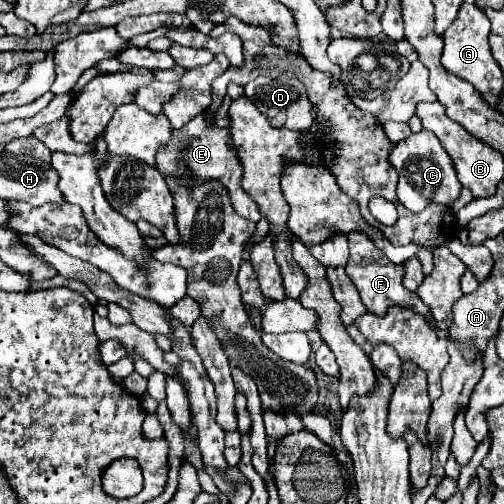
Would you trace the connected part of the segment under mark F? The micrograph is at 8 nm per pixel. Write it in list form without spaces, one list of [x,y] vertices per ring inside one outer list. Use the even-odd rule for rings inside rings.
[[[351,231],[349,235],[349,263],[347,263],[347,275],[353,281],[353,285],[359,291],[359,297],[363,301],[363,305],[367,307],[367,311],[375,313],[375,315],[385,315],[387,309],[391,305],[401,305],[401,307],[415,307],[417,303],[421,303],[421,299],[403,287],[403,275],[405,275],[405,267],[403,265],[395,265],[391,263],[381,249],[377,249],[373,245],[373,241],[359,231]]]

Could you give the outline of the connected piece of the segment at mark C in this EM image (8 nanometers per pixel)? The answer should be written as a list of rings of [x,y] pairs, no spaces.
[[[421,131],[397,143],[395,151],[391,151],[391,165],[399,173],[397,201],[409,211],[423,211],[431,201],[443,207],[451,207],[461,195],[463,187],[455,175],[451,157],[443,151],[439,139],[435,139],[435,135],[431,135],[429,131]]]

